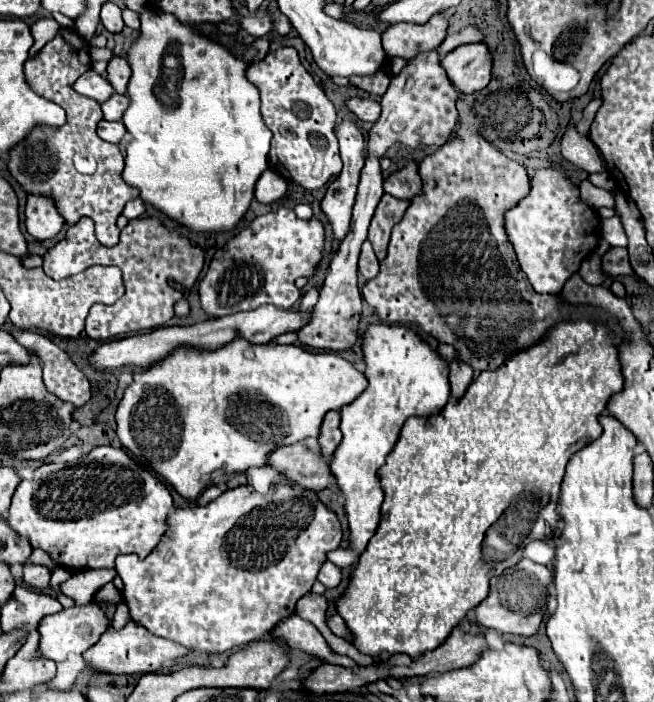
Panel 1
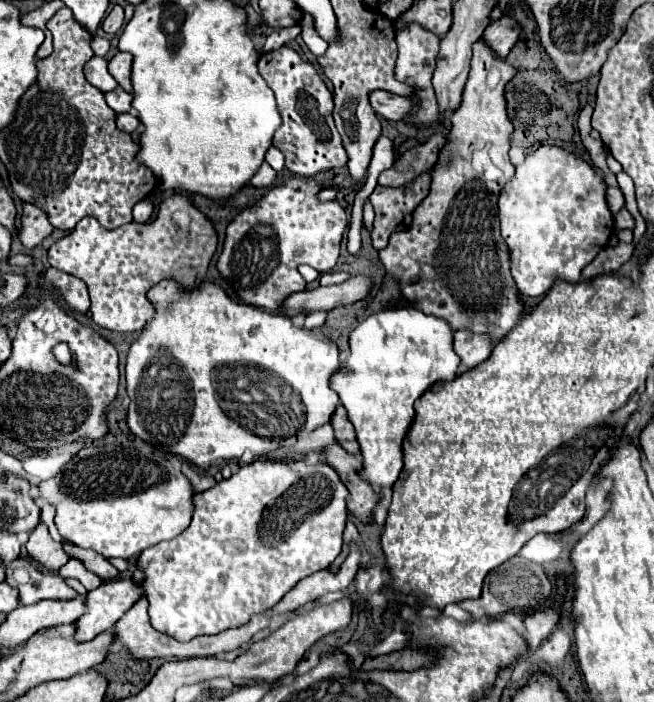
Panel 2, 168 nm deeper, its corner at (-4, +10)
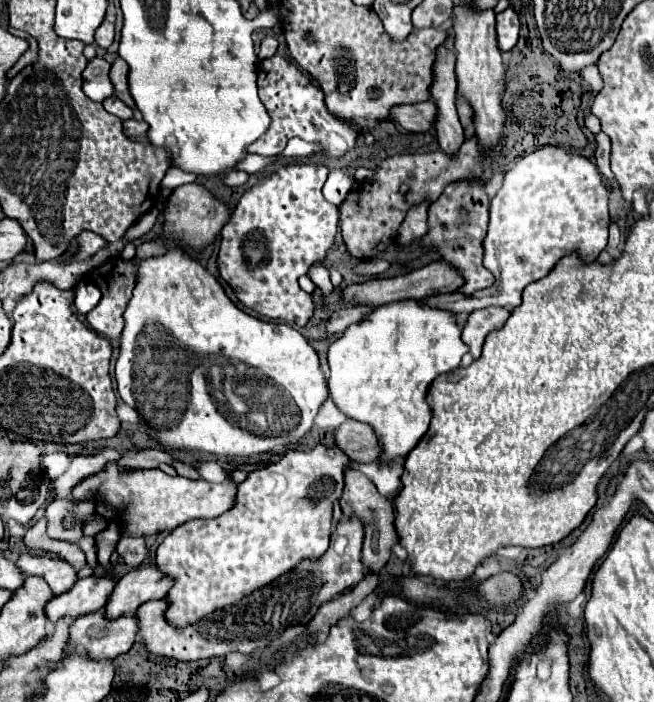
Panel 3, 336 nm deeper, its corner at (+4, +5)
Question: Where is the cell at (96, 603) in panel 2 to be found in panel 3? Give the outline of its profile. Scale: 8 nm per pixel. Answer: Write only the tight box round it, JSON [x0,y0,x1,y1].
[106,565,174,619]

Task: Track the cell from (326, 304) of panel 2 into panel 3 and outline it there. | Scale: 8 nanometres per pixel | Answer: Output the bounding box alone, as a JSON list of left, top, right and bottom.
[344,261,464,305]

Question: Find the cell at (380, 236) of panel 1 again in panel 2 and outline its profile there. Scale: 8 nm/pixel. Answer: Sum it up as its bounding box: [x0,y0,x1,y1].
[370,172,430,250]

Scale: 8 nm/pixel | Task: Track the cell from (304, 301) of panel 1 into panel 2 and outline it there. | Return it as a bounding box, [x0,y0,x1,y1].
[320,272,350,286]

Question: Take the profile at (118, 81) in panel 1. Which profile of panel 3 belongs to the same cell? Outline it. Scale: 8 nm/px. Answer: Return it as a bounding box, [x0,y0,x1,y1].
[110,57,136,109]

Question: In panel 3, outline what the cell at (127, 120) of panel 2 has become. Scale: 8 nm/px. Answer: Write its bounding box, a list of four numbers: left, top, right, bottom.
[124,119,148,137]

